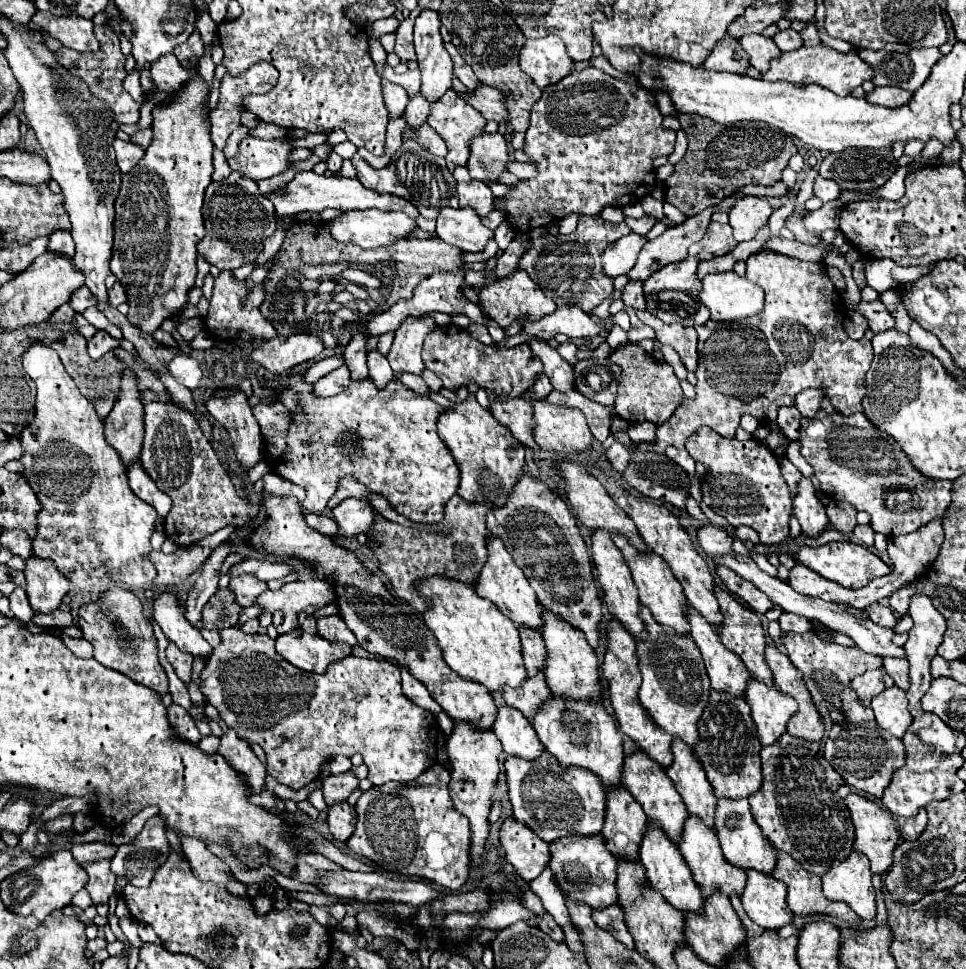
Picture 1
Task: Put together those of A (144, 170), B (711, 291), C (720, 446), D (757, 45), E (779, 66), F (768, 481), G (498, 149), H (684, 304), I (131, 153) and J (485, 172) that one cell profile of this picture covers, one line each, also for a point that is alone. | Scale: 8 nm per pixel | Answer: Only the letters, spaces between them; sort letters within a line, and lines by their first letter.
A
B
C F
D
E
G J
H
I

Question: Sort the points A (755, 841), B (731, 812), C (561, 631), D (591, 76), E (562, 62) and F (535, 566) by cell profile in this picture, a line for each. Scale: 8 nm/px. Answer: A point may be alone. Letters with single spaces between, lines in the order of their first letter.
A B
C
D
E
F

